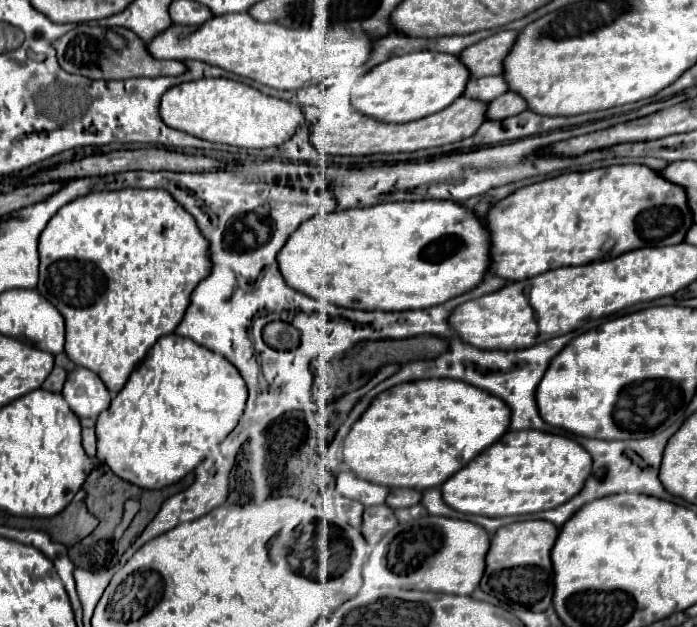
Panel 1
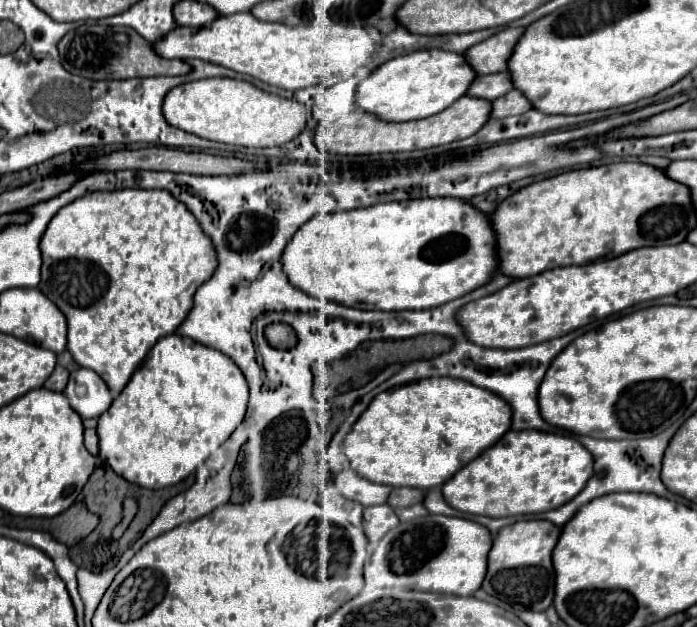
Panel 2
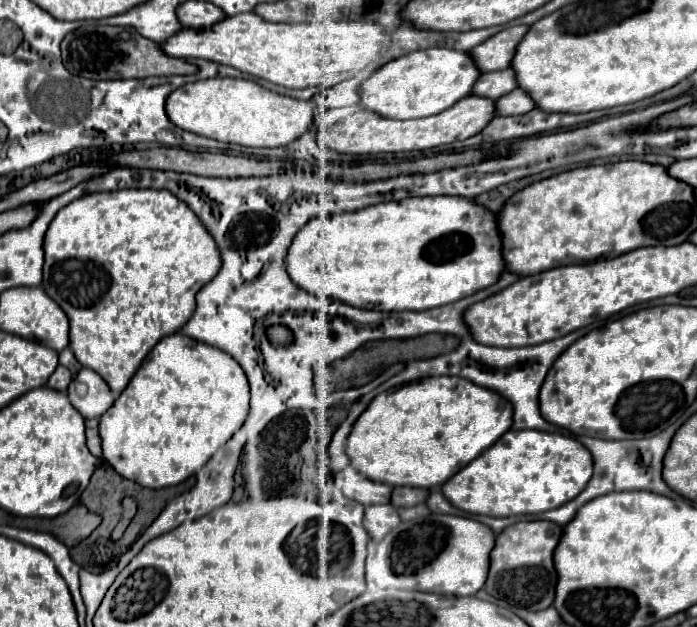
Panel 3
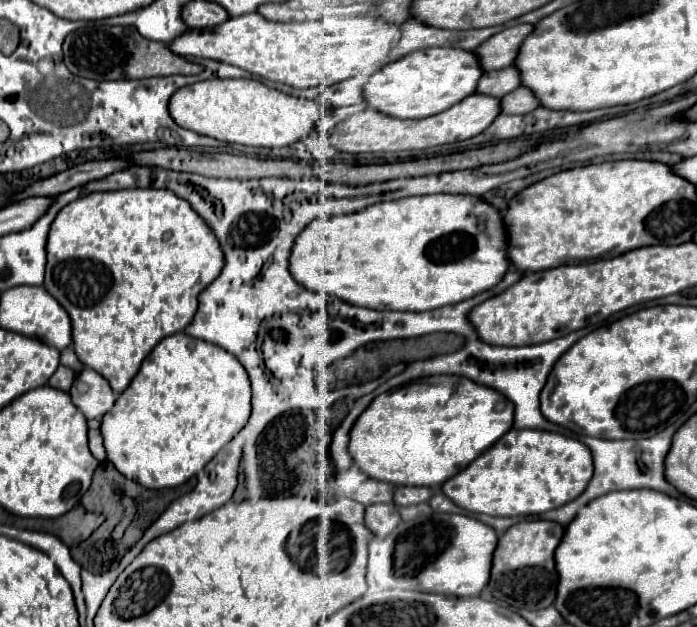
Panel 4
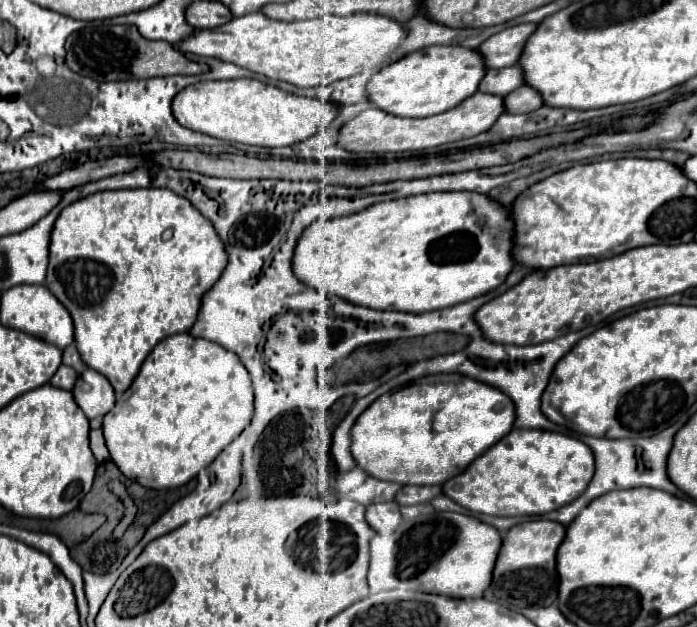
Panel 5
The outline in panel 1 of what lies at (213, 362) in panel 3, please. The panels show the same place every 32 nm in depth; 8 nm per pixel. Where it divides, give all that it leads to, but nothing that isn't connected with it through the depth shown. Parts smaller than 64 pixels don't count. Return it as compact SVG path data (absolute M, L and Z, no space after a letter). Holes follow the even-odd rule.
M168 334L168 336L162 336L148 352L148 356L132 370L128 382L124 384L124 388L118 392L118 396L112 400L110 408L100 412L98 420L96 420L96 458L106 464L118 478L126 480L126 482L132 482L140 488L148 488L148 490L156 490L156 488L164 488L164 486L170 486L170 484L176 484L178 480L182 480L188 472L192 472L206 456L208 452L212 450L212 446L220 444L220 440L224 440L232 430L234 426L238 424L242 412L244 412L244 406L246 406L246 398L248 398L248 392L246 392L246 384L242 380L242 376L236 372L236 368L222 356L218 356L216 352L192 342L190 338L182 338L178 334Z

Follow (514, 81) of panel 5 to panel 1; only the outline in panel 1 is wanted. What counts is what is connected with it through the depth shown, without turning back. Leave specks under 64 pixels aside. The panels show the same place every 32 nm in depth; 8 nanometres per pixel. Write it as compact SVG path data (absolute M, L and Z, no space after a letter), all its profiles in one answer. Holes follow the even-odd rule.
M486 76L486 78L468 80L468 88L464 90L464 96L482 100L482 102L490 102L490 100L502 96L504 92L508 92L508 86L502 80L502 76Z

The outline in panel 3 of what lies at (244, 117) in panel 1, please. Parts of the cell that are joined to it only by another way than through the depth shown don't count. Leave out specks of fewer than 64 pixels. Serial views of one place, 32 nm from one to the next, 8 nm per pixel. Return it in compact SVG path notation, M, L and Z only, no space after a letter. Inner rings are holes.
M208 78L176 88L168 96L166 112L172 124L204 138L254 148L276 148L290 144L308 130L310 120L316 116L316 106L260 88L252 80Z

